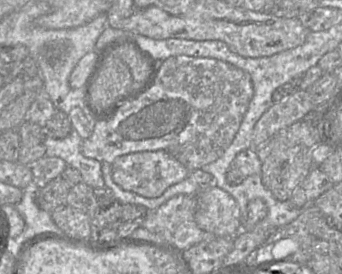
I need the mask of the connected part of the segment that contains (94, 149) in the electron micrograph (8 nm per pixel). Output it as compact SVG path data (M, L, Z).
M175 55L156 62L154 77L143 90L124 99L112 119L96 120L91 136L83 139L85 157L112 164L119 156L129 153L165 150L188 170L195 170L216 161L231 145L254 95L250 75L210 57Z

